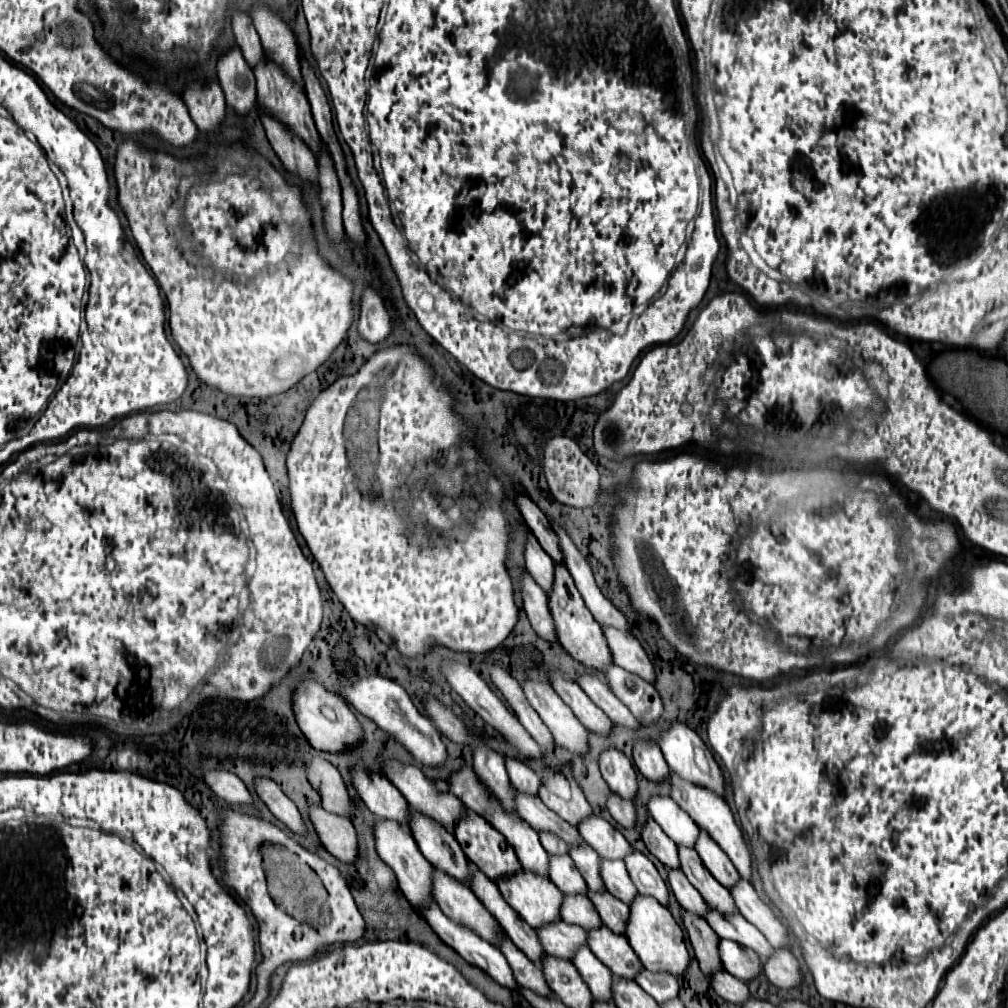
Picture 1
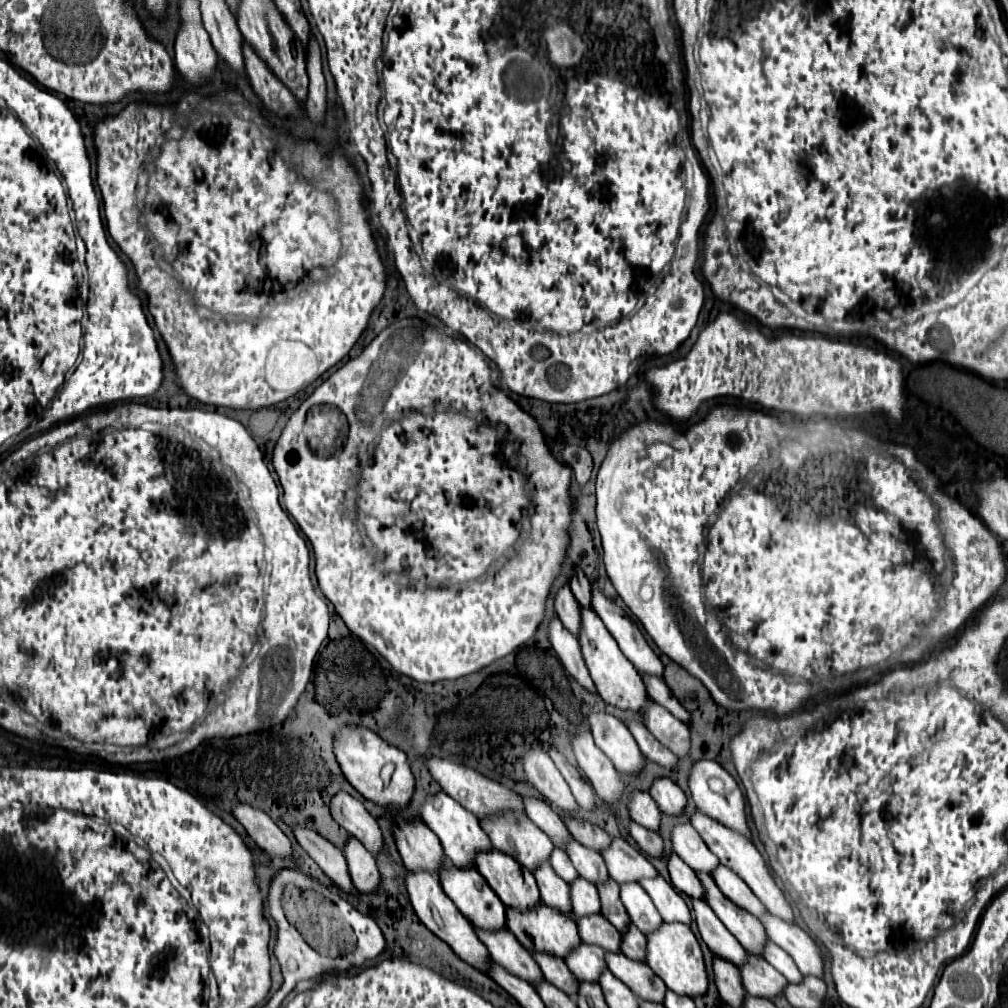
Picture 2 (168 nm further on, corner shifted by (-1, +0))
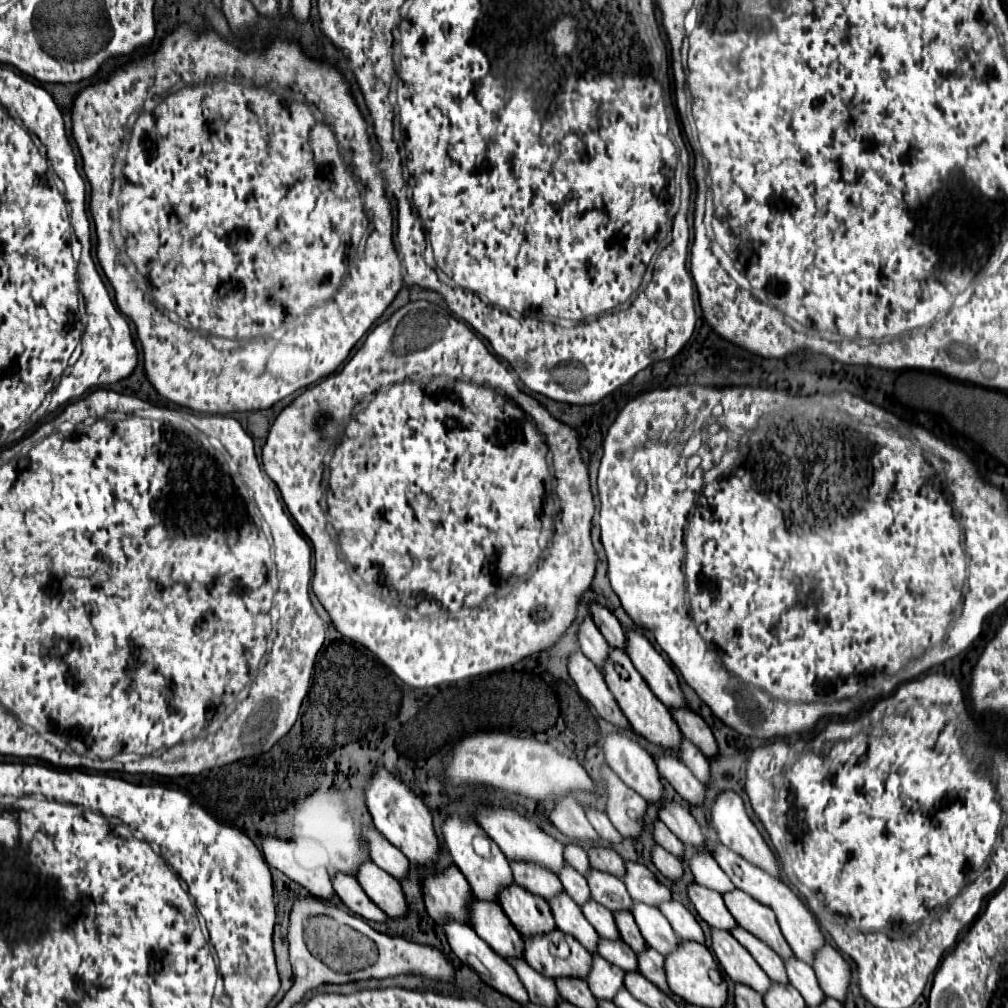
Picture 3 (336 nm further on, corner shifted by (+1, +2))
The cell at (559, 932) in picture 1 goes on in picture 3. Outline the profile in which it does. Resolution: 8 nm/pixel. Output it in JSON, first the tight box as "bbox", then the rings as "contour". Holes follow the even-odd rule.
{"bbox":[585,957,625,1001],"contour":[[[593,957],[593,967],[585,981],[589,983],[589,989],[597,999],[613,1001],[617,991],[623,989],[623,977],[625,977],[623,969],[617,969],[603,957]]]}

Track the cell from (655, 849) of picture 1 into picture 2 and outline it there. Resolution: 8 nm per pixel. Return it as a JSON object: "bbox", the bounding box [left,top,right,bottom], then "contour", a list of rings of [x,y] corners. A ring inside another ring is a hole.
{"bbox":[667,851,703,899],"contour":[[[675,851],[669,853],[669,857],[667,857],[667,869],[669,869],[671,883],[675,889],[687,893],[689,897],[703,899],[703,887],[697,879],[695,871],[687,863],[683,863],[683,859]]]}

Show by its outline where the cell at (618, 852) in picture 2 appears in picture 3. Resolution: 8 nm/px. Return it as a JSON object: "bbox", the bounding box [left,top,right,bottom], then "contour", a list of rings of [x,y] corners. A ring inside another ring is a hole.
{"bbox":[623,861,671,907],"contour":[[[625,861],[625,865],[627,865],[627,873],[623,877],[623,883],[627,885],[627,891],[633,897],[633,901],[659,907],[661,903],[671,899],[671,891],[665,885],[661,885],[645,865],[631,861]]]}

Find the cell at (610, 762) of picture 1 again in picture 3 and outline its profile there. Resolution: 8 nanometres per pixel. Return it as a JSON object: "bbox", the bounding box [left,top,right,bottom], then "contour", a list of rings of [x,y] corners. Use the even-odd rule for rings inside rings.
{"bbox":[655,821,685,857],"contour":[[[657,821],[655,823],[655,841],[663,847],[663,849],[669,849],[669,853],[673,853],[675,857],[683,857],[683,853],[685,853],[685,847],[683,847],[683,843],[667,829],[667,825],[665,823],[661,823],[661,821]]]}

